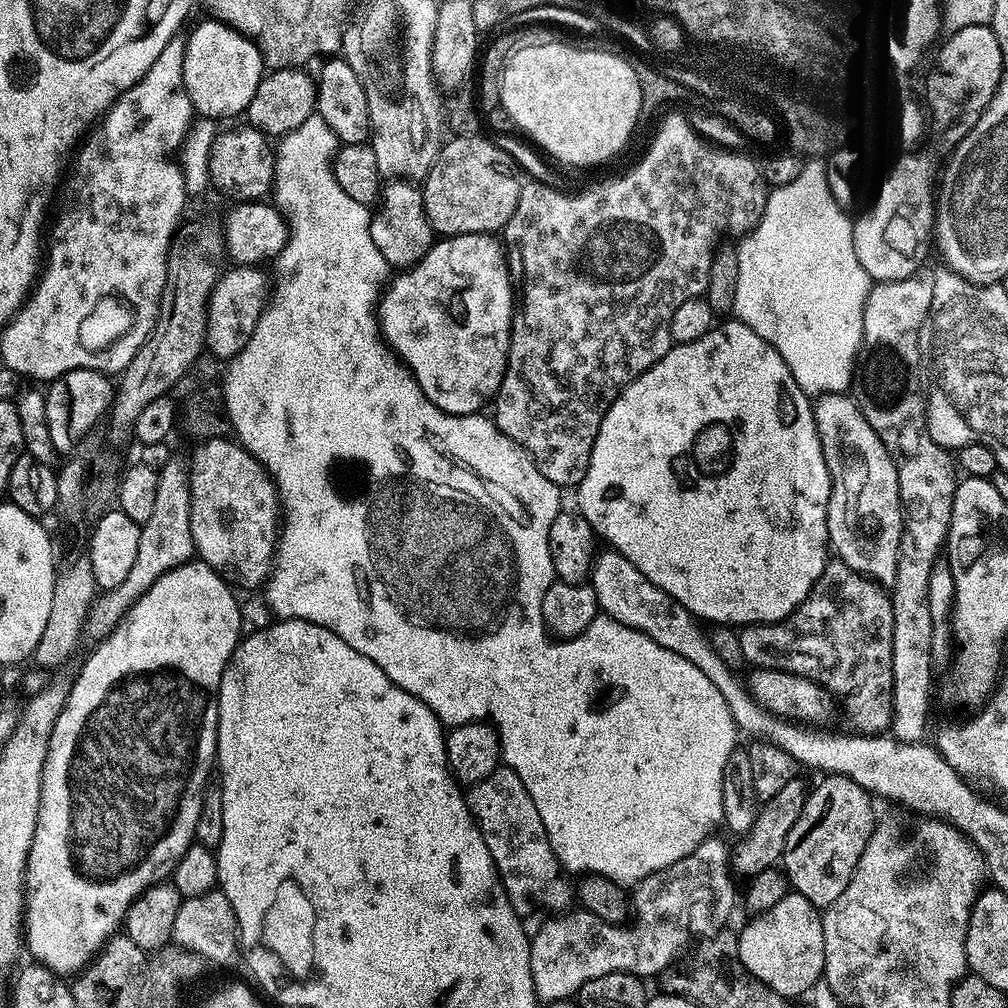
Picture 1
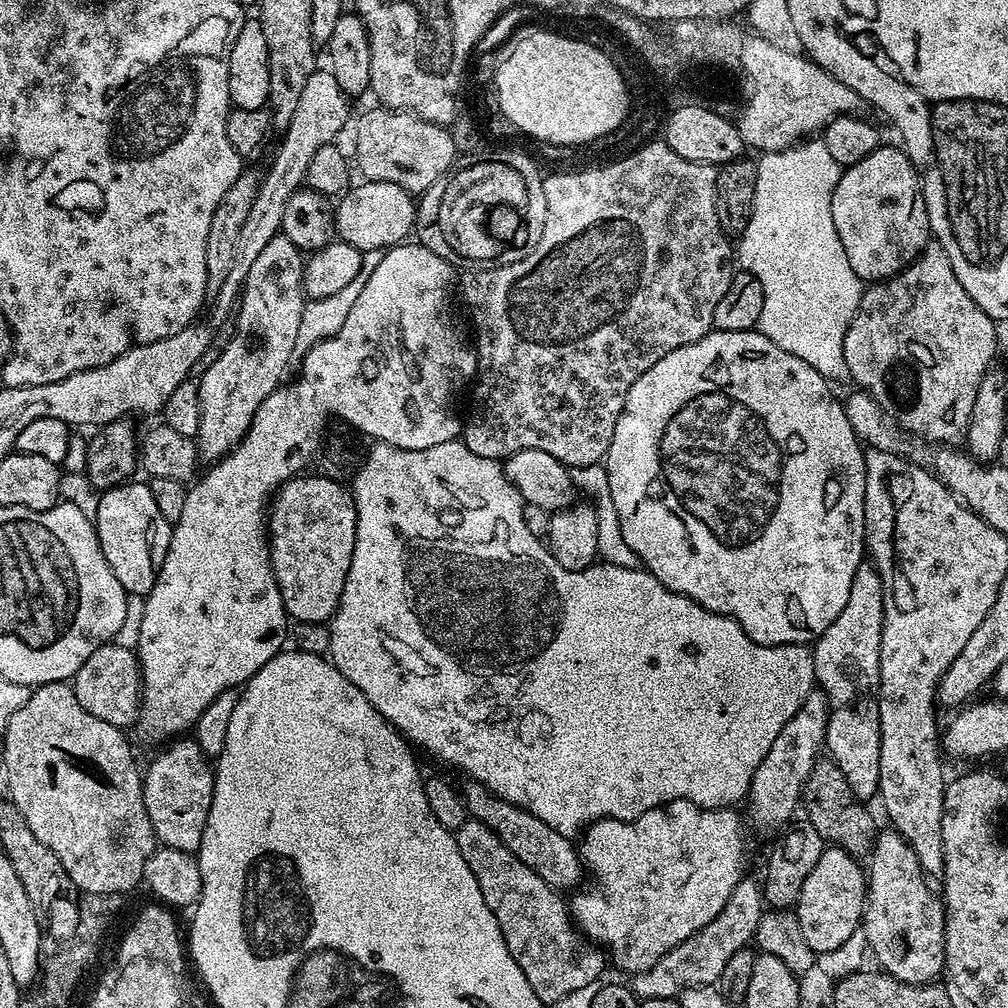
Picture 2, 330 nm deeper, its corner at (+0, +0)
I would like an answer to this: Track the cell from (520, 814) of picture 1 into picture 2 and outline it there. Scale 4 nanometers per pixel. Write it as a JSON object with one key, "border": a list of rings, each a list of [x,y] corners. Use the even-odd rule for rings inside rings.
{"border":[[[469,818],[461,828],[455,829],[454,835],[462,858],[466,858],[466,866],[478,878],[486,906],[498,918],[502,938],[514,962],[522,966],[526,982],[534,986],[534,994],[546,1006],[554,1006],[566,994],[597,983],[604,968],[605,953],[599,947],[580,944],[581,937],[569,905],[563,900],[565,897],[547,885],[534,869],[520,862],[482,821]]]}

